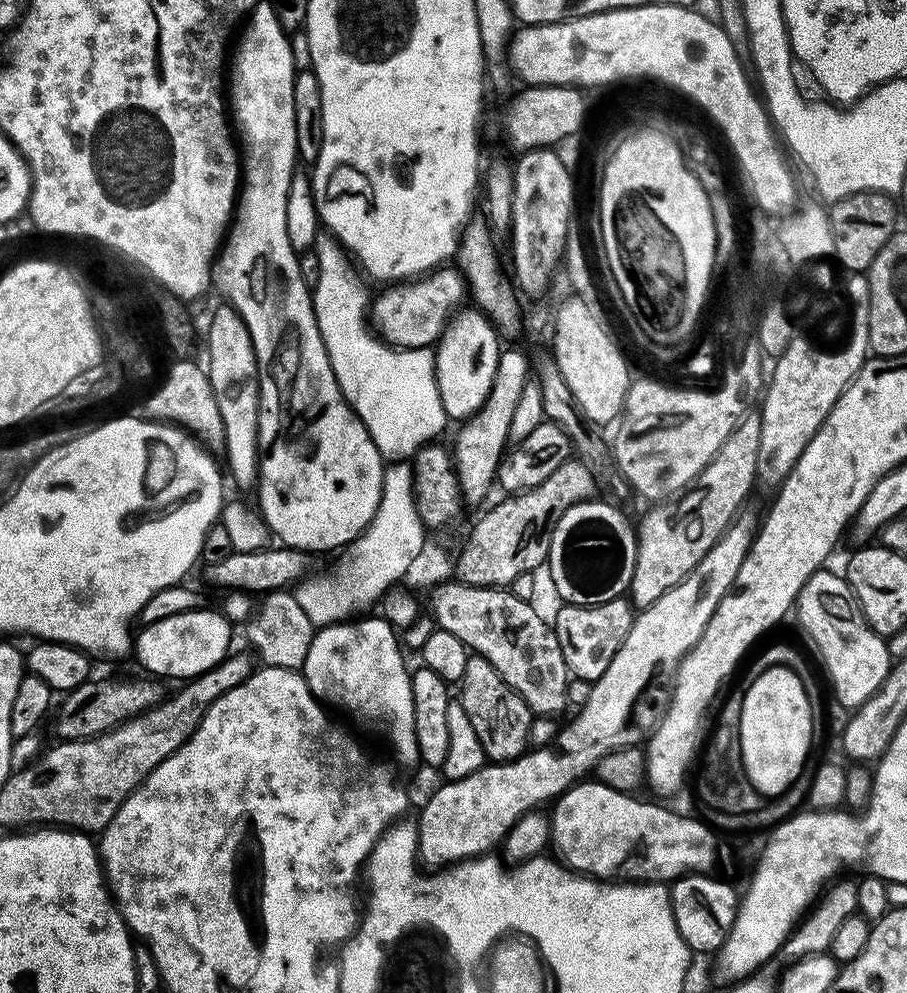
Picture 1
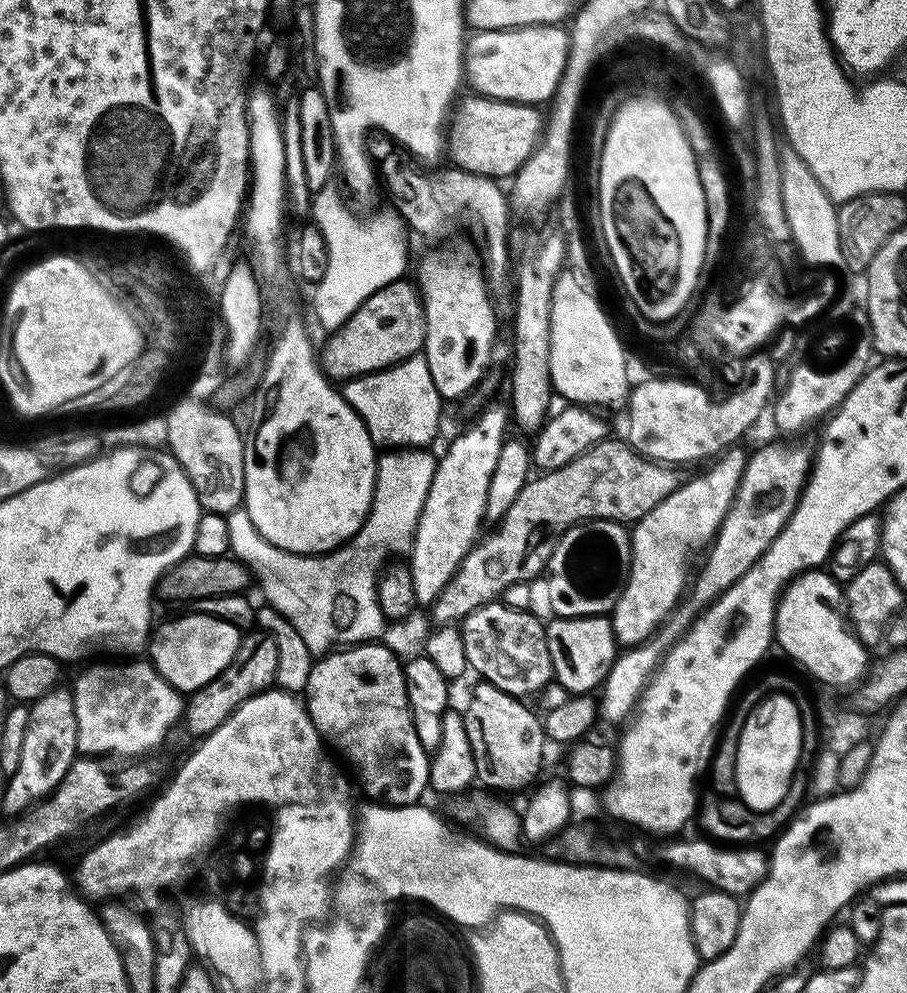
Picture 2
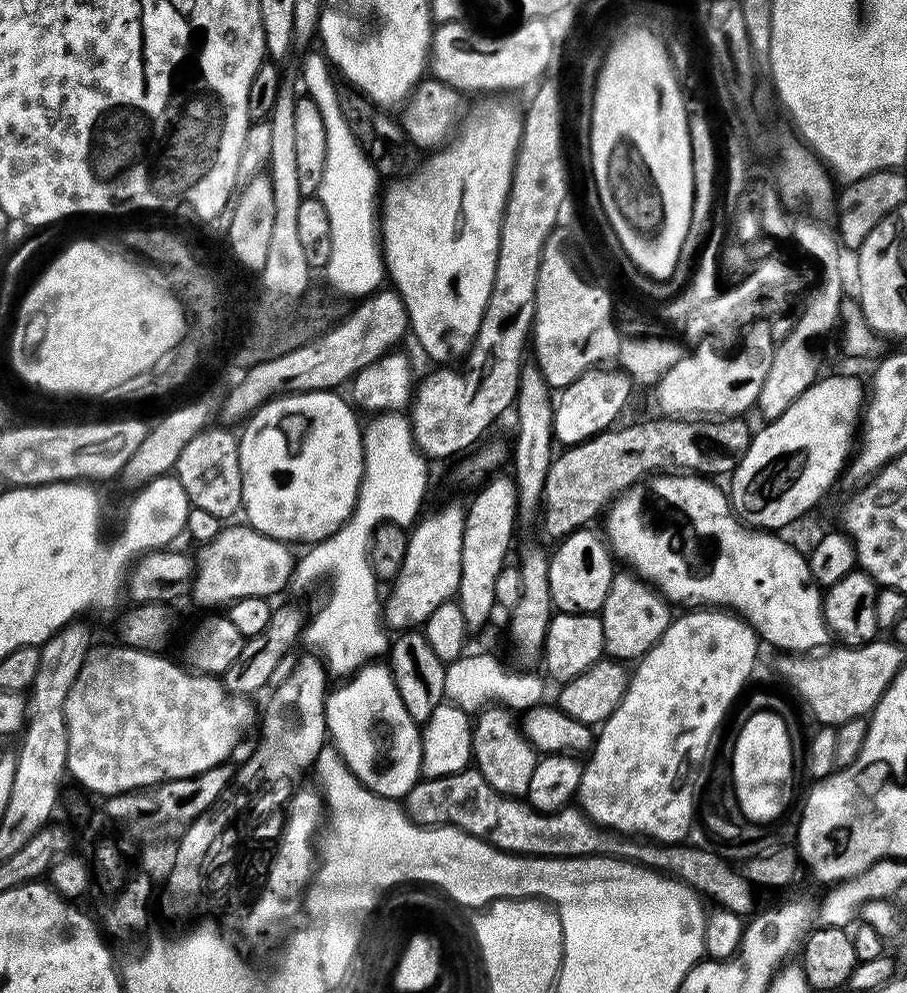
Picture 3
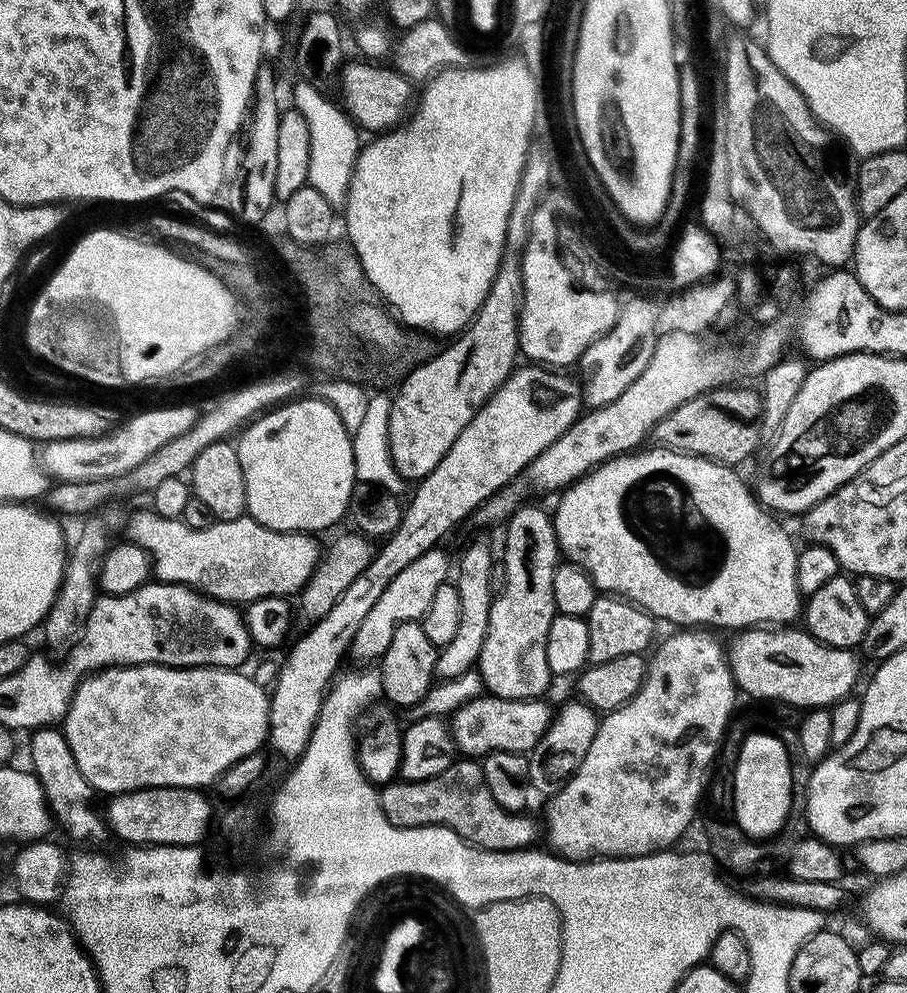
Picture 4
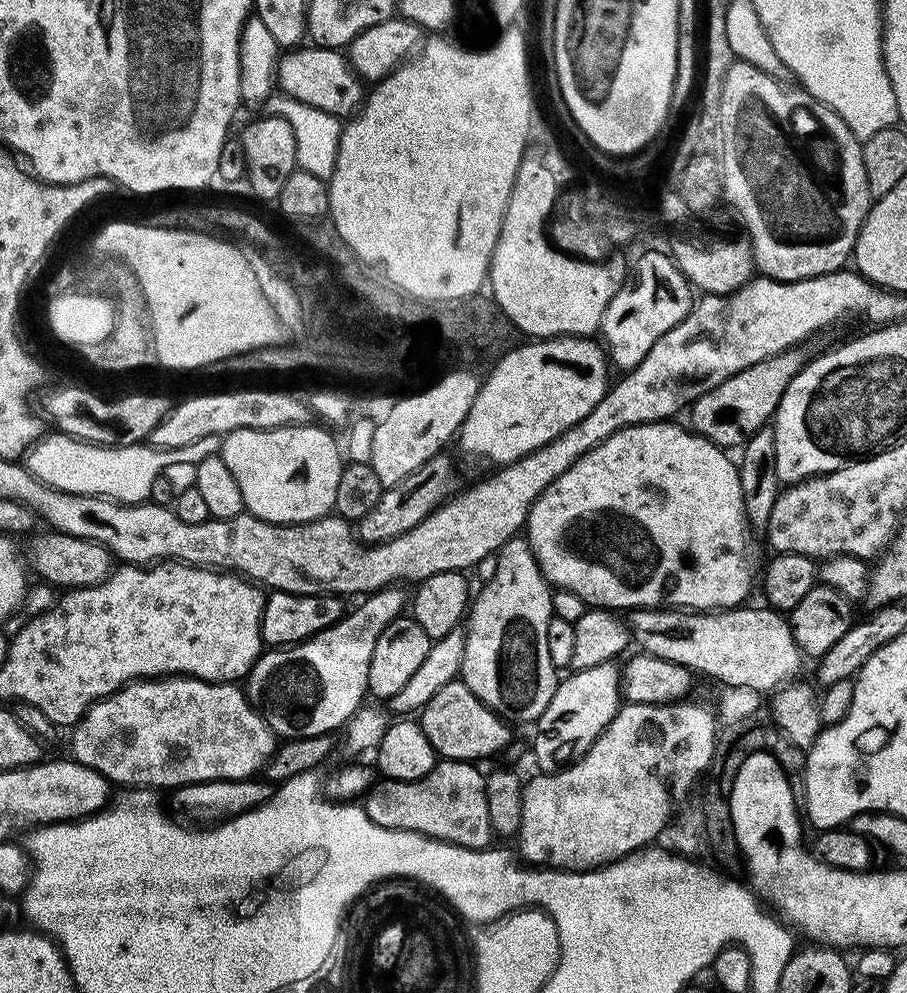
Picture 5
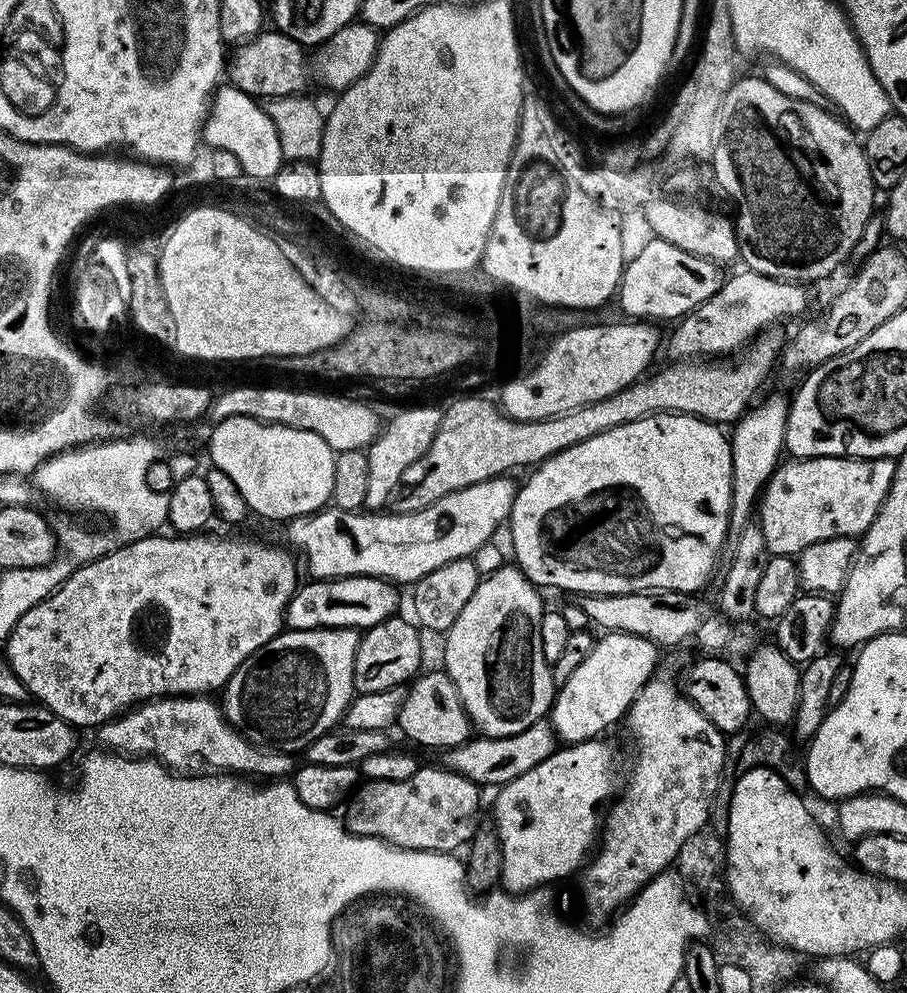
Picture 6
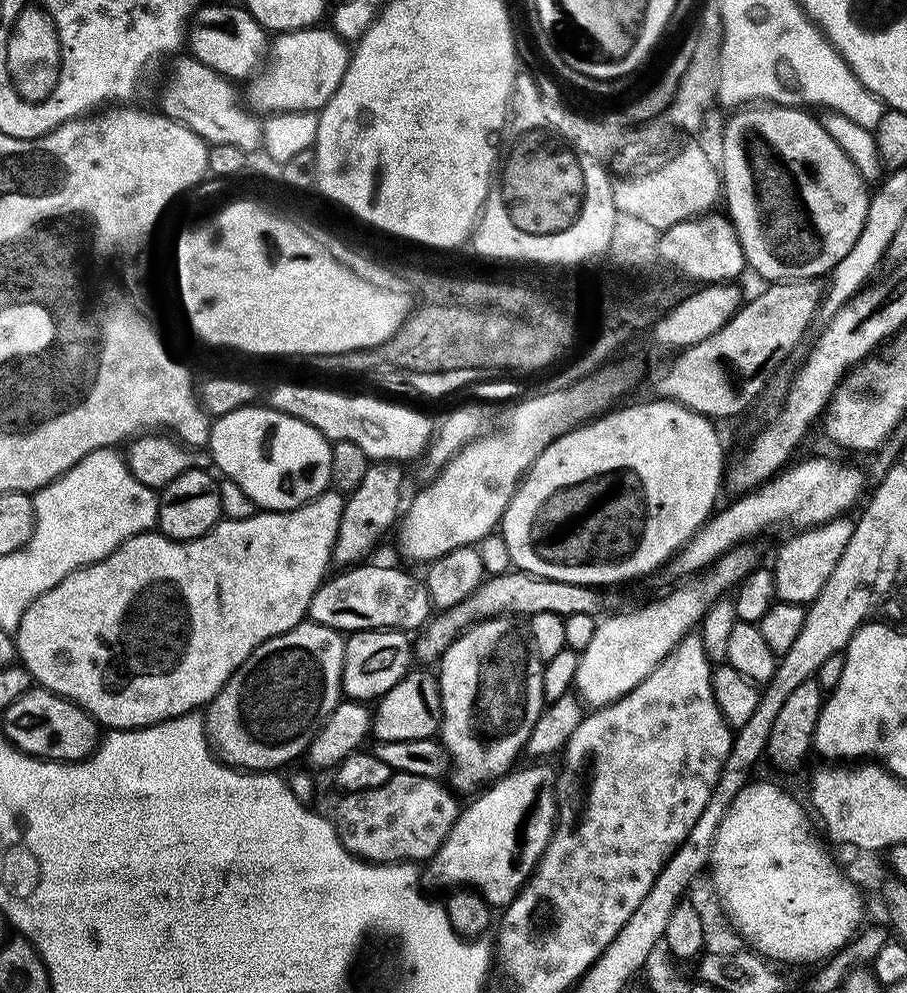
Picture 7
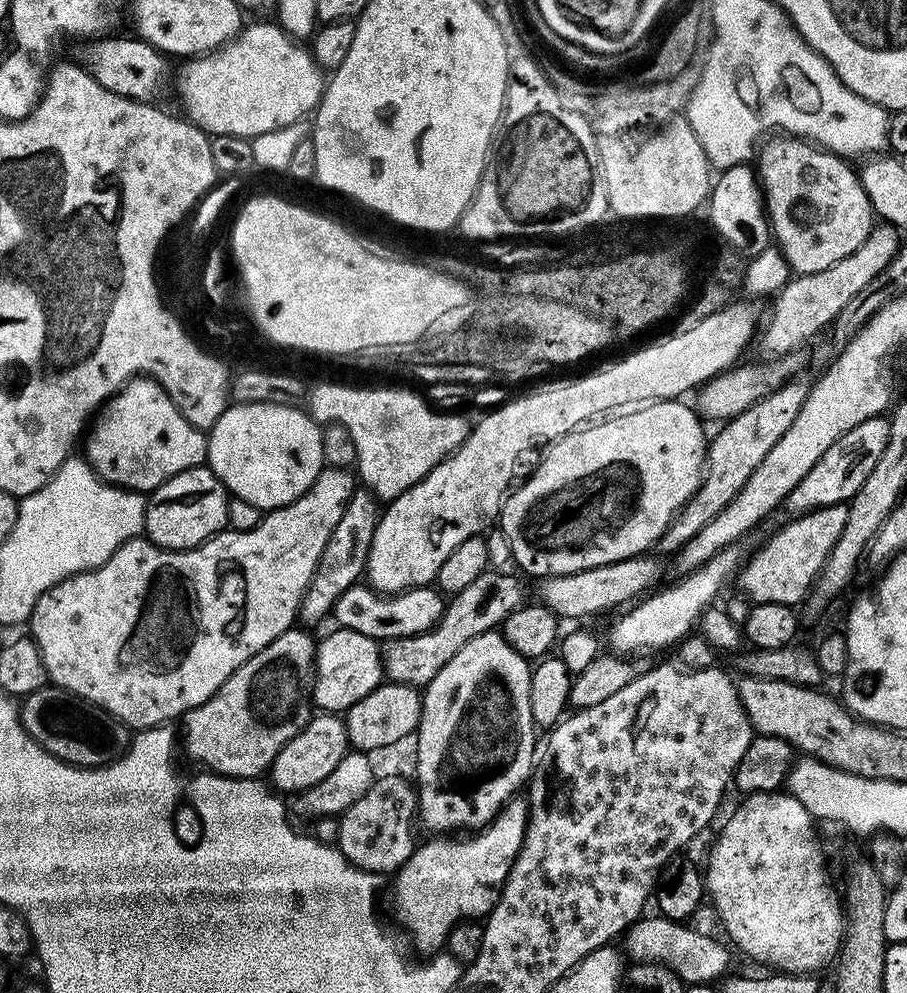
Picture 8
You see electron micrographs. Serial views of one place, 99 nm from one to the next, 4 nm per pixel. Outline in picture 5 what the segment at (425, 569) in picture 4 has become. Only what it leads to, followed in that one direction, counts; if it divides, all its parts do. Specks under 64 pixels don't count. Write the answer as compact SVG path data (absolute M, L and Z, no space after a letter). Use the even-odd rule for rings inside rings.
M389 586L365 595L353 612L305 640L261 651L242 689L272 733L280 738L326 736L347 725L369 695L370 658L382 630L405 611L406 594L404 598L400 588Z

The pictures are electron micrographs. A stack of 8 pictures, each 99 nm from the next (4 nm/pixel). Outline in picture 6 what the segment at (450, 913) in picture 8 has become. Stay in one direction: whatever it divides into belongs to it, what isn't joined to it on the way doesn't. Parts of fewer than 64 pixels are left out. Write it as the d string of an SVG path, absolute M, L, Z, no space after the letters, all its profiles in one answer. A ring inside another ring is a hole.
M597 738L557 747L546 762L538 762L534 770L526 770L526 774L514 778L514 782L503 785L497 791L500 793L492 808L491 823L500 850L498 880L507 891L523 894L548 886L551 880L562 880L571 872L577 873L589 859L602 828L602 809L613 799L612 787L616 784L612 777L612 752L602 741Z

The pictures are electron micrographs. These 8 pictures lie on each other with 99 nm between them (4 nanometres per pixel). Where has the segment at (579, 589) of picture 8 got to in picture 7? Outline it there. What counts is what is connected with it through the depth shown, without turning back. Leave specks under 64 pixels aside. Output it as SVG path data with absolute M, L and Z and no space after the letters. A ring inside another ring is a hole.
M816 456L813 460L795 464L785 467L771 480L764 481L751 492L739 495L733 499L736 501L729 508L721 507L668 561L666 572L669 572L676 582L680 582L685 578L695 577L692 576L695 572L703 573L711 569L716 561L732 548L751 541L748 540L751 536L760 536L771 528L805 530L831 520L839 520L859 502L860 495L864 492L863 474L848 464L827 460L824 456Z

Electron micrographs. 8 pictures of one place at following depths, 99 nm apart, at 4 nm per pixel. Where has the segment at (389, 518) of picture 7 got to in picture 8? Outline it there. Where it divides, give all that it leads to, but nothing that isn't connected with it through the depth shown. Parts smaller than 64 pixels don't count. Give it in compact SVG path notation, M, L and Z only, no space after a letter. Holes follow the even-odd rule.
M363 486L357 487L338 526L334 526L334 534L330 534L330 542L326 542L326 550L318 562L310 586L304 591L298 617L301 625L320 624L326 618L328 620L333 615L333 608L342 594L345 594L349 587L356 584L365 575L370 546L374 542L377 519L376 495Z

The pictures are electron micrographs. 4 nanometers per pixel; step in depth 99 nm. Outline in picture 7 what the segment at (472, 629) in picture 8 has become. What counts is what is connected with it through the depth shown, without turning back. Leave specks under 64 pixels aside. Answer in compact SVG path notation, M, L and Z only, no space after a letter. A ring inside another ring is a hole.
M519 570L507 571L502 573L501 576L489 575L478 586L478 590L474 590L474 594L470 594L470 598L458 602L458 606L437 611L424 624L419 635L415 637L415 659L417 661L439 661L444 651L478 620L486 620L505 614L513 618L531 618L534 614L558 614L562 617L570 614L596 616L605 611L605 609L603 610L604 604L600 601L599 594L596 593L599 591L595 587L575 584L574 582L558 582L541 576L531 576L529 572Z

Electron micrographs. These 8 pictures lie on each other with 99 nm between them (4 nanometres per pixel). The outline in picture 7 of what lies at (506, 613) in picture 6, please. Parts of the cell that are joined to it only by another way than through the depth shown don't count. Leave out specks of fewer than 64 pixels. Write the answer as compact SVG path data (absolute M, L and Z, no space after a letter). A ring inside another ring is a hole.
M507 614L476 621L444 651L438 661L442 702L438 739L448 752L452 776L450 784L457 793L475 793L499 780L517 763L516 755L524 752L530 730L534 730L546 707L542 690L544 666L545 661L538 658L521 621Z

